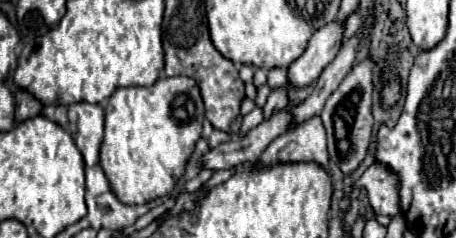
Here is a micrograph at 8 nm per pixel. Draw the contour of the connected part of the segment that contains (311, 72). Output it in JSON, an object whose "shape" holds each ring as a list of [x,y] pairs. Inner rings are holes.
{"shape":[[[336,21],[332,25],[324,25],[324,29],[318,29],[312,35],[302,57],[298,57],[288,67],[290,85],[294,85],[296,89],[302,89],[302,87],[308,87],[310,83],[314,83],[320,77],[320,73],[324,71],[324,67],[340,51],[342,33],[344,33],[344,27],[336,25]]]}

